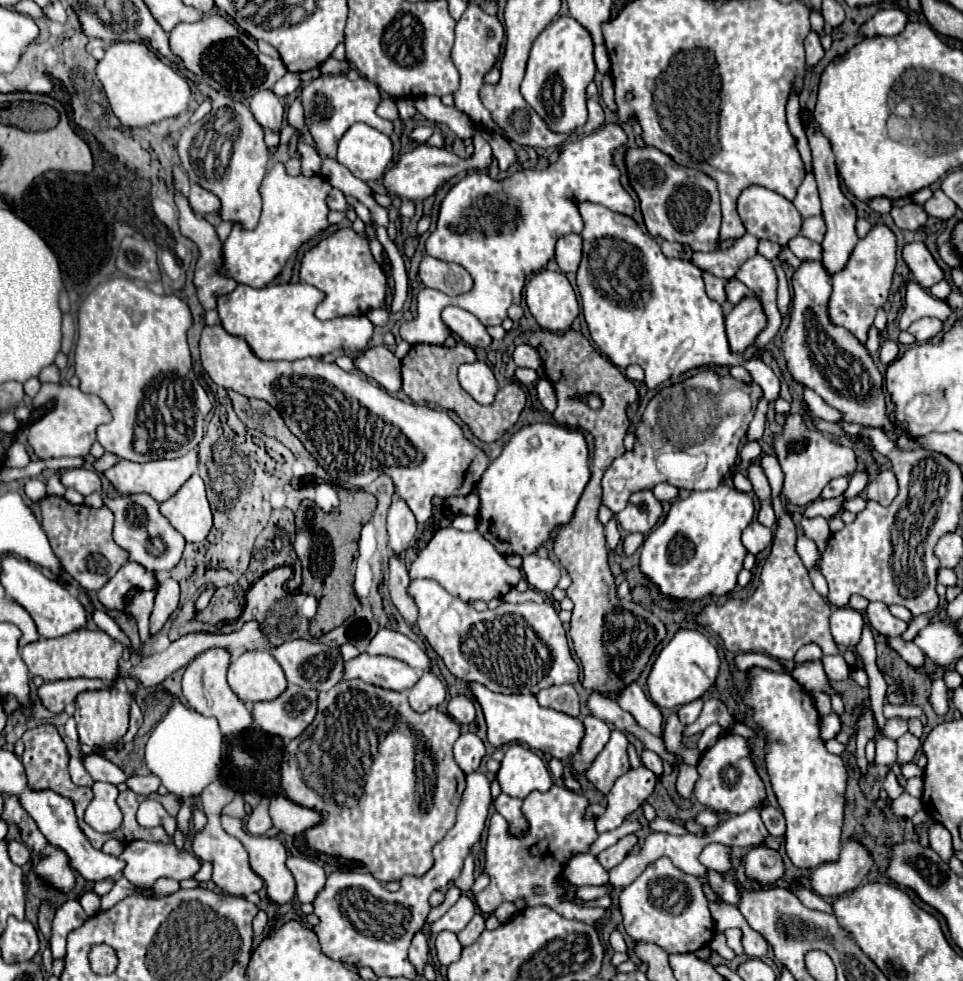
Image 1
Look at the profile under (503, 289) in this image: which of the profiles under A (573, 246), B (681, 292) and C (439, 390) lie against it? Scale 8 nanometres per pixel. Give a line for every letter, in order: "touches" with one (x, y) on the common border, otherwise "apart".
A: touches (560, 237)
B: touches (601, 205)
C: touches (428, 343)

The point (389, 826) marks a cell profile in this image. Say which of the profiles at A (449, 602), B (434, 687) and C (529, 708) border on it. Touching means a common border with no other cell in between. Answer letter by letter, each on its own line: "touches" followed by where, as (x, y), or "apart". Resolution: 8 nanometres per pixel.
A: apart
B: touches (415, 708)
C: apart

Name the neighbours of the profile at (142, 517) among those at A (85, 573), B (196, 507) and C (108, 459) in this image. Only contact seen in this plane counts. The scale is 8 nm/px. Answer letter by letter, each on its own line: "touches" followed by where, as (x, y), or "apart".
A: touches (114, 539)
B: touches (171, 524)
C: apart

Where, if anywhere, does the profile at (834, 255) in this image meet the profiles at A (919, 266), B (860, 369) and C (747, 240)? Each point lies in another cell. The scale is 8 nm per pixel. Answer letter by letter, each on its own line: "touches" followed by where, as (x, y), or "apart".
A: apart
B: touches (825, 269)
C: apart

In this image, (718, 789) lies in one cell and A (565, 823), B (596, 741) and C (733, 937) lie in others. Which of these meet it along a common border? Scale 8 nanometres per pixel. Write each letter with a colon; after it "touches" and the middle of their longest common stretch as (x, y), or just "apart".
A: apart
B: apart
C: apart

